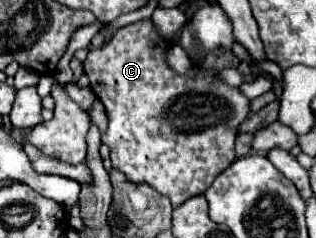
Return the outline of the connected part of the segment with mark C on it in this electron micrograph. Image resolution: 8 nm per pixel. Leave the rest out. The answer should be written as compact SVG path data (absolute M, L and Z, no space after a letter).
M145 19L115 31L115 35L101 47L89 49L83 65L93 93L105 105L109 127L103 133L101 143L111 149L113 167L125 173L129 181L149 183L161 195L169 197L173 207L179 207L183 201L205 193L219 171L235 161L235 135L239 123L249 115L249 99L245 99L237 87L233 89L221 83L217 75L201 73L201 77L197 75L193 79L191 73L177 75L171 71L165 63L165 51L171 43L177 43L175 35L163 39L151 25L151 19Z

